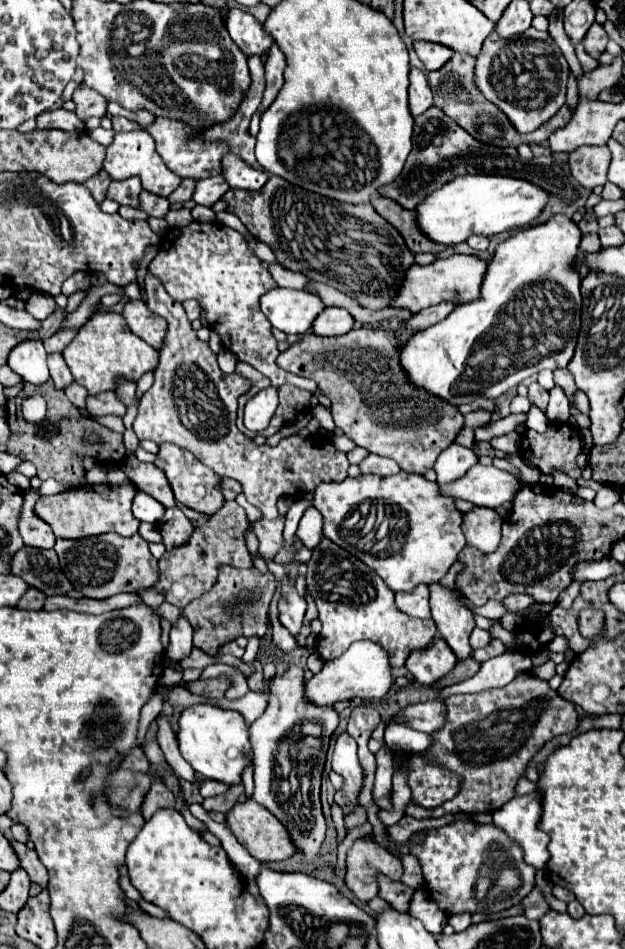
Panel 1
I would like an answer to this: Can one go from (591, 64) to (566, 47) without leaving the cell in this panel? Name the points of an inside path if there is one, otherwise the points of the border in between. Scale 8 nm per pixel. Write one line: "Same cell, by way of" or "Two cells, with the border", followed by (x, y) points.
Two cells, with the border (575, 45), (575, 53), (578, 57), (578, 60), (580, 61), (584, 73)

